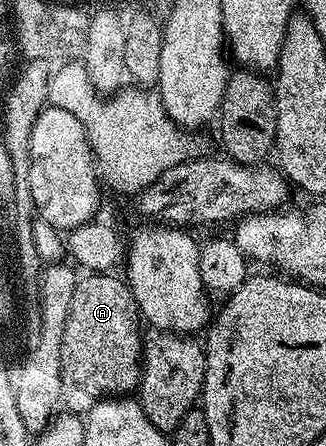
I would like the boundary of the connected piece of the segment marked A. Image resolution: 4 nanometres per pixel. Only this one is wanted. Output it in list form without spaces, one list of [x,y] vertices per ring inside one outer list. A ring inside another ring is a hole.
[[[88,273],[77,282],[70,297],[70,313],[62,333],[62,403],[69,412],[86,413],[105,397],[120,397],[137,386],[142,362],[142,323],[132,290],[116,273]]]

